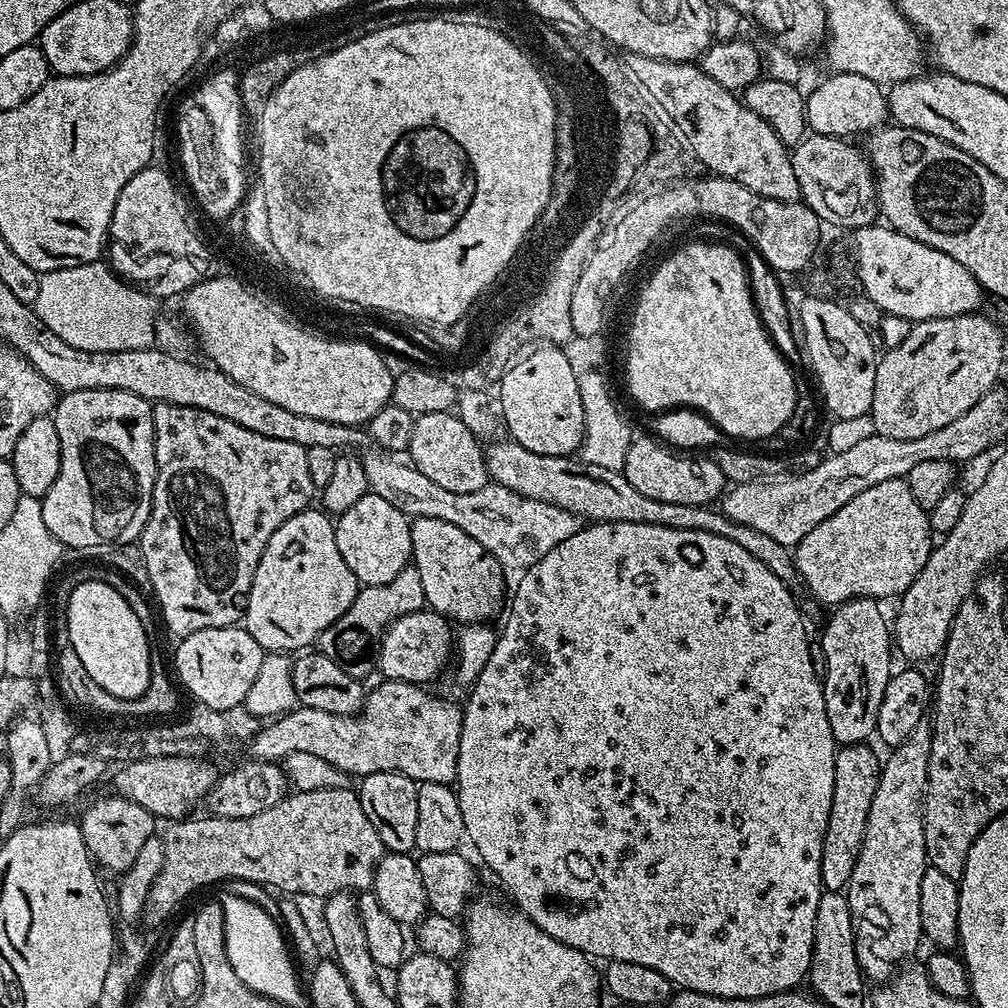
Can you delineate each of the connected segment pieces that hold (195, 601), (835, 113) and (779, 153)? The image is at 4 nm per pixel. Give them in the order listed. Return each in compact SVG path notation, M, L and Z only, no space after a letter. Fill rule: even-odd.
M156 404L152 421L156 427L156 481L152 509L138 543L158 612L164 615L165 626L176 638L198 630L239 625L244 619L254 570L258 570L266 542L270 542L282 522L313 503L314 489L306 463L308 449L298 446L298 442L262 438L262 434L238 426L238 422L190 406Z
M832 72L804 101L809 129L818 136L856 138L859 132L871 134L889 119L888 97L881 85L862 78L862 74Z
M627 53L622 60L623 68L637 85L641 84L652 95L652 100L668 116L676 119L675 131L686 141L693 157L708 167L707 171L714 176L724 176L727 180L736 180L747 190L764 198L778 199L782 202L799 201L800 187L798 178L794 178L794 166L789 145L784 144L772 127L758 114L745 108L738 99L737 93L718 86L695 63L678 60L659 60L642 54Z

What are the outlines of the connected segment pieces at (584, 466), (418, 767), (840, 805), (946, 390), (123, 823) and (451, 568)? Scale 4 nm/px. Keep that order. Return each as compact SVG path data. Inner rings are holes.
M500 438L489 444L492 445L484 448L484 461L488 467L489 477L495 483L506 486L526 498L557 504L588 522L606 520L642 522L678 530L698 530L718 534L722 538L730 538L738 542L738 546L742 546L744 550L749 550L750 554L777 574L780 580L788 582L795 577L795 563L787 545L775 542L774 538L769 538L766 534L751 529L750 526L742 526L726 518L723 512L715 507L703 504L658 502L654 498L646 498L646 494L630 486L623 472L606 470L603 466L587 464L584 460L572 456L534 454L526 450L526 446L517 444L511 438Z
M384 680L373 692L371 689L365 695L364 706L355 716L330 714L326 710L296 706L261 727L250 745L251 759L284 762L296 752L301 752L324 759L352 778L363 778L379 772L397 772L425 784L438 782L449 786L455 785L464 714L459 703L439 700L438 697L431 696L428 690L427 687L410 682Z
M864 742L859 744L846 744L836 753L836 761L834 762L834 798L830 802L830 818L826 822L826 838L822 842L822 862L820 863L820 882L829 892L844 892L847 889L848 883L850 882L850 874L854 874L854 862L858 862L858 854L862 850L862 838L866 834L866 818L870 818L870 802L874 802L874 790L878 790L878 778L880 777L882 765L881 757L876 757L867 748L868 746Z
M979 311L967 312L954 318L930 318L915 321L906 334L902 346L887 349L877 359L874 374L874 402L872 403L872 426L875 435L886 438L923 438L933 430L950 426L954 418L962 418L978 398L997 387L1000 367L1004 364L1004 336L1000 328L988 316Z
M109 794L101 800L96 800L84 813L78 817L80 833L86 842L86 850L90 853L93 861L101 869L108 872L123 874L130 870L134 864L134 858L138 858L145 851L148 839L152 831L158 825L157 817L151 816L142 806L130 802L124 796ZM101 864L101 865L100 865Z
M418 516L411 525L411 563L418 570L418 578L422 578L425 605L431 611L447 616L449 621L460 620L461 625L483 624L491 621L491 616L499 617L506 604L506 570L496 561L494 554L490 554L486 546L474 542L466 530L458 530L454 522Z

